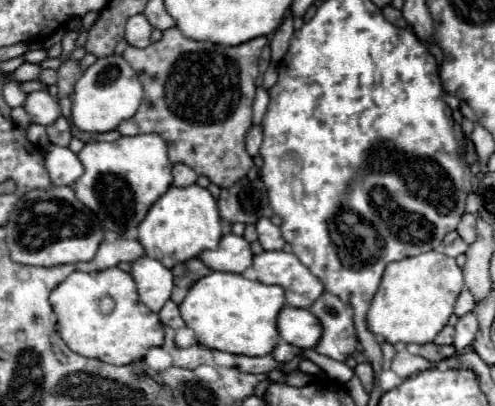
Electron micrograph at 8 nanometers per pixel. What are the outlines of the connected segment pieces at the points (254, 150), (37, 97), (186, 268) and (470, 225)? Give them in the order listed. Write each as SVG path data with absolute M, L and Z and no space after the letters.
M253 125L247 133L247 153L251 157L255 157L259 153L259 147L261 147L261 141L263 141L263 129L259 125Z
M47 91L29 93L23 107L25 107L31 123L37 123L37 125L51 125L61 115L57 99L51 97Z
M189 259L185 263L179 263L173 267L173 275L175 275L175 289L171 299L175 303L181 303L187 295L187 291L193 287L193 283L197 283L201 277L209 275L211 271L199 261L199 259Z
M465 213L461 217L461 221L457 225L457 233L459 233L459 237L463 241L467 241L467 243L473 243L475 241L475 223L477 223L477 219L471 213Z

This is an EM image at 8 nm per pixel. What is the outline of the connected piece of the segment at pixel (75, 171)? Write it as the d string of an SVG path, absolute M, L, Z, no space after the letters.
M49 143L43 147L43 163L53 185L71 185L83 175L83 165L67 147Z

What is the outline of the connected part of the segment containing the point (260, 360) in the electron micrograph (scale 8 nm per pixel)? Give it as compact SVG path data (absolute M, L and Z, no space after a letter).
M263 355L263 357L237 357L237 365L239 371L243 373L269 373L275 367L283 367L283 363L277 363L271 355Z

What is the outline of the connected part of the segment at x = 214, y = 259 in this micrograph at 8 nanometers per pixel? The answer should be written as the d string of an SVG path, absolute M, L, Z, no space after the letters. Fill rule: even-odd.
M227 233L221 237L217 249L203 251L199 259L203 259L203 263L207 263L211 271L243 273L251 265L253 253L251 253L251 245L243 237Z

